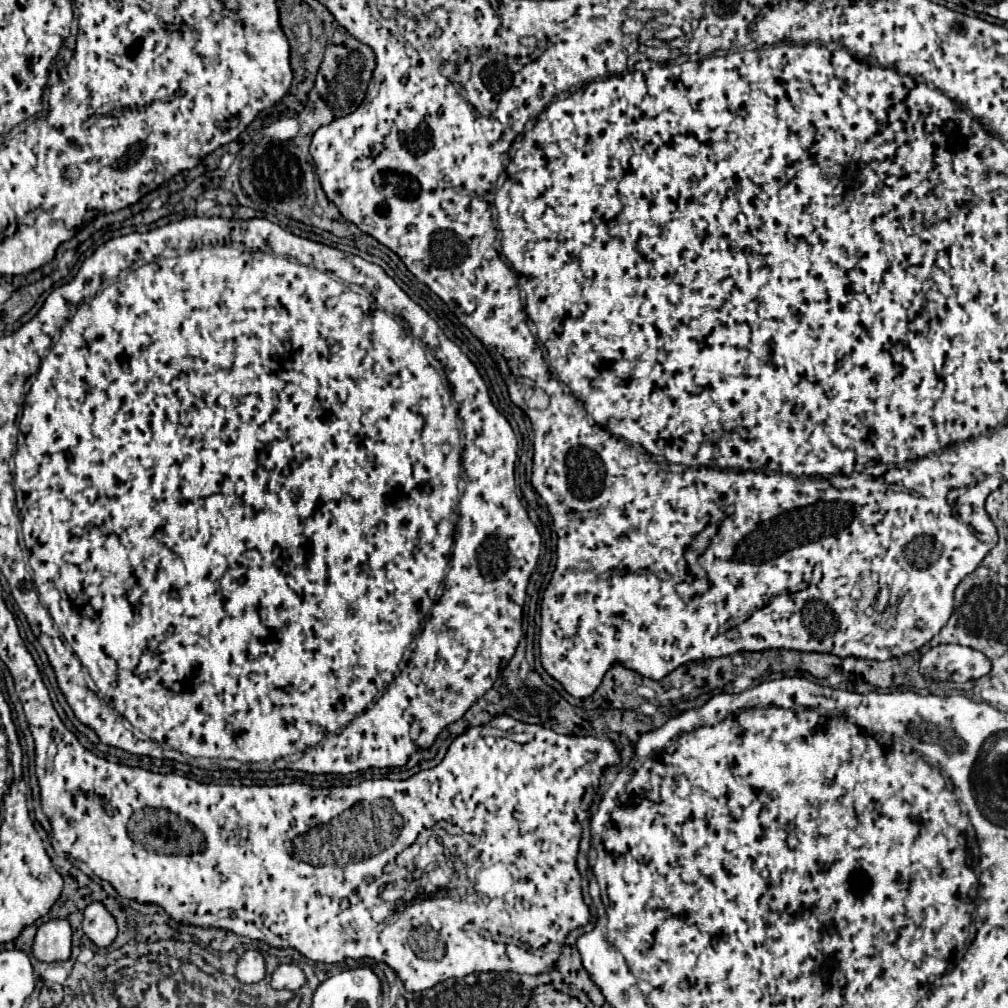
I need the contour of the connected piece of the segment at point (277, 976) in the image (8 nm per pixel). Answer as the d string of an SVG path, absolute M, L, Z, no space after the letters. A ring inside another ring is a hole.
M280 964L272 974L272 988L286 988L298 992L306 984L306 974L298 964Z

